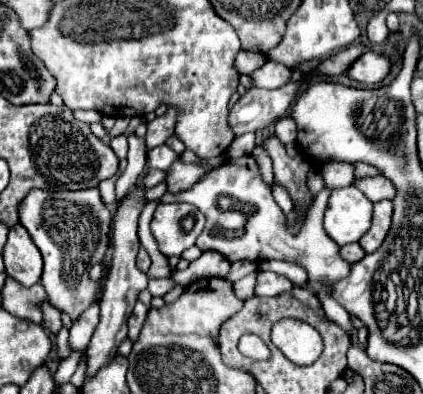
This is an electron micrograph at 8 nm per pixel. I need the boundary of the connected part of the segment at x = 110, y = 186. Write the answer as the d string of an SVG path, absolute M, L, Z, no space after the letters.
M111 177L111 179L105 179L99 183L101 197L105 199L105 203L115 203L115 181L117 181L117 177Z

